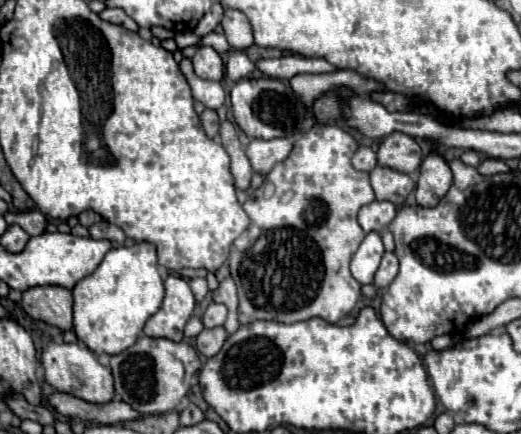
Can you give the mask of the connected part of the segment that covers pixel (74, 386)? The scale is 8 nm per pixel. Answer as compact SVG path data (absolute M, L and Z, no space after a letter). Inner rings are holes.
M81 342L48 344L48 348L44 348L42 352L42 366L46 372L46 382L58 392L72 394L76 398L82 398L94 404L106 404L114 398L114 382L112 382L110 368L102 366L98 362L97 355L90 352Z

